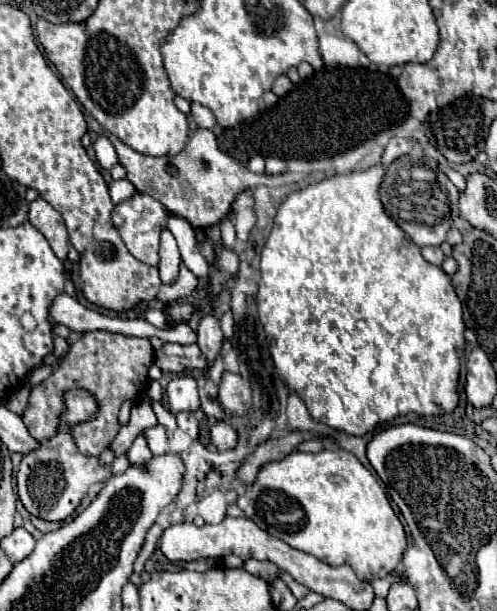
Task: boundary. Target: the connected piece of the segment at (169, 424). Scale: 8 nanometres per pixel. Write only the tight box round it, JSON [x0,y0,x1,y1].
[145,398,178,438]

